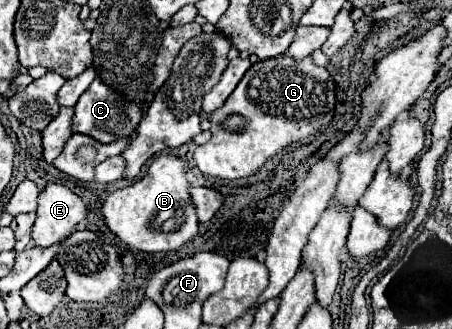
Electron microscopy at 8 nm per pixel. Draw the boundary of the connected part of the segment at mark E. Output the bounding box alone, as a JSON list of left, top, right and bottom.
[31,184,87,246]

